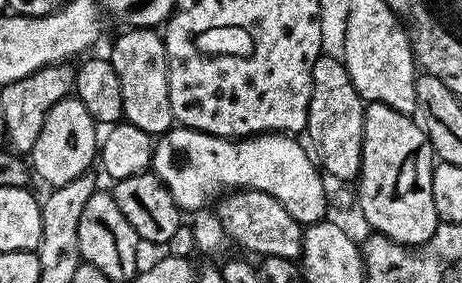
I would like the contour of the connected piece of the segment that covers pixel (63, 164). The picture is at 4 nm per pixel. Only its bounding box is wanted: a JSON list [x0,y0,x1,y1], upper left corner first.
[29,96,97,188]

